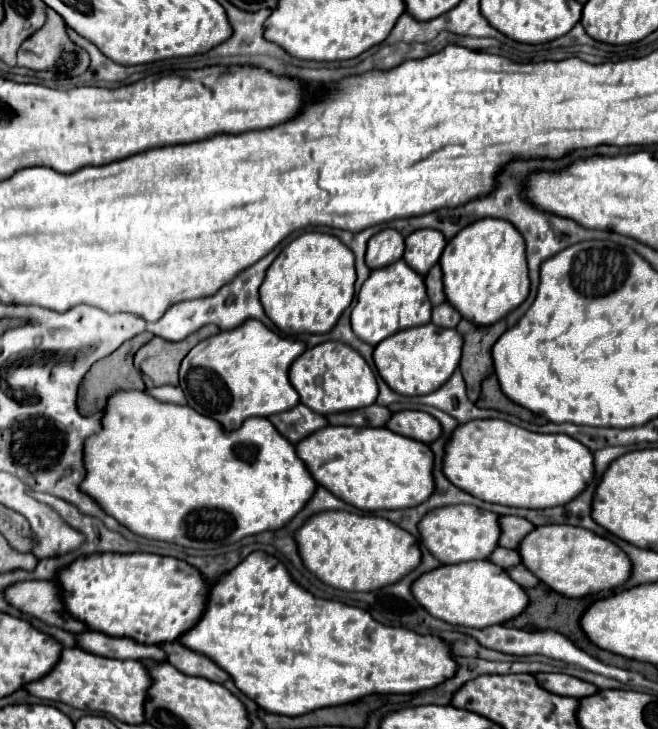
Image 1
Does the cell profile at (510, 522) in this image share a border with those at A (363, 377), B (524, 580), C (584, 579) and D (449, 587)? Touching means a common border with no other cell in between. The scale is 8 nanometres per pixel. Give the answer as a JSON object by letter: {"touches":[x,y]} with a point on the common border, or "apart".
{"A":"apart","B":"apart","C":{"touches":[524,537]},"D":"apart"}

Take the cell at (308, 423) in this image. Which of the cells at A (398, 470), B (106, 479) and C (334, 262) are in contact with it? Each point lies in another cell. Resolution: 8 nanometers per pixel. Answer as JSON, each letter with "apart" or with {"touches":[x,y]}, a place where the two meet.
{"A":{"touches":[310,434]},"B":{"touches":[279,431]},"C":"apart"}

